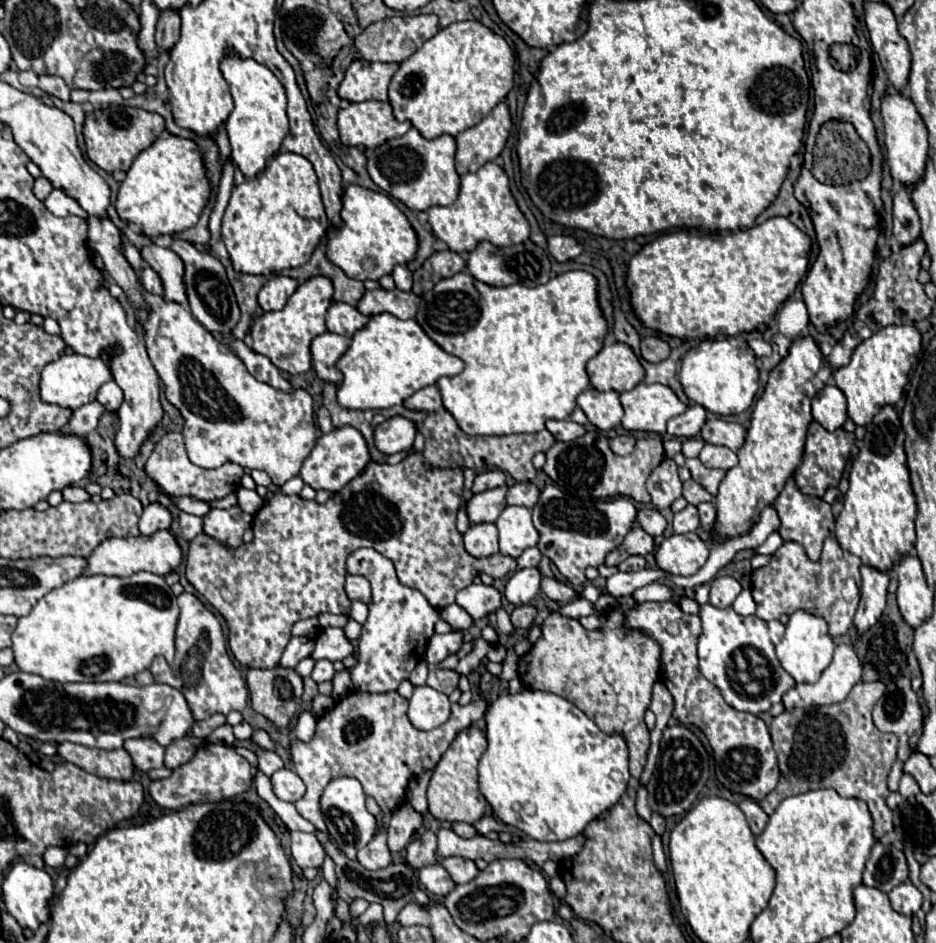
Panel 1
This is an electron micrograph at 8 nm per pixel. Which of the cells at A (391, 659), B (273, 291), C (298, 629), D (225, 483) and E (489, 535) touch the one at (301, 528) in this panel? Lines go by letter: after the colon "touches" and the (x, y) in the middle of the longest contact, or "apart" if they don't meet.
A: touches (395, 571)
B: apart
C: touches (300, 620)
D: apart
E: touches (471, 554)

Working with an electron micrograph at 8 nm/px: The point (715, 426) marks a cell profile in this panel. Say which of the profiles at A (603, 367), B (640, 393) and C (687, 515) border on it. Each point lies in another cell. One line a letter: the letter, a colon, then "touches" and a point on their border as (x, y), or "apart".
A: apart
B: apart
C: apart

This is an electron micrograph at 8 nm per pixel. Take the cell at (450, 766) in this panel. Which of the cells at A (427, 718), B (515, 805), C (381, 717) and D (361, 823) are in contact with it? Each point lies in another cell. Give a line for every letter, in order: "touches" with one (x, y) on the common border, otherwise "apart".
A: apart
B: touches (478, 771)
C: touches (450, 743)
D: apart

